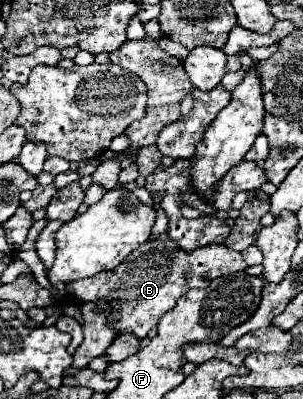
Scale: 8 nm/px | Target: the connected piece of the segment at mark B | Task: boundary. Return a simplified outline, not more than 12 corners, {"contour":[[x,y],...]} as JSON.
{"contour":[[148,239],[122,267],[70,285],[146,337],[190,289],[244,271],[226,245]]}

